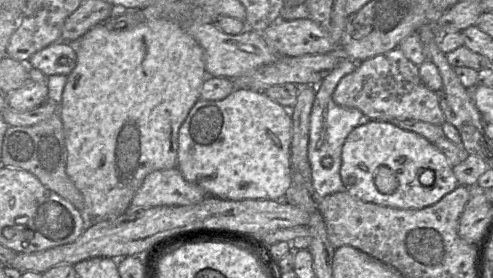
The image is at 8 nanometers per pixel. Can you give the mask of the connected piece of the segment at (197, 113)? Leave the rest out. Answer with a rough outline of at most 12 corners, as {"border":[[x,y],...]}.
{"border":[[237,88],[178,131],[183,177],[224,200],[283,200],[289,109]]}

